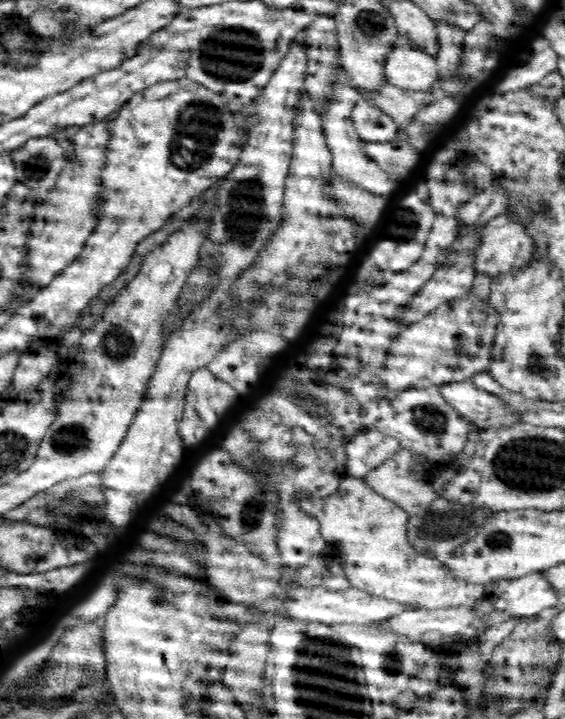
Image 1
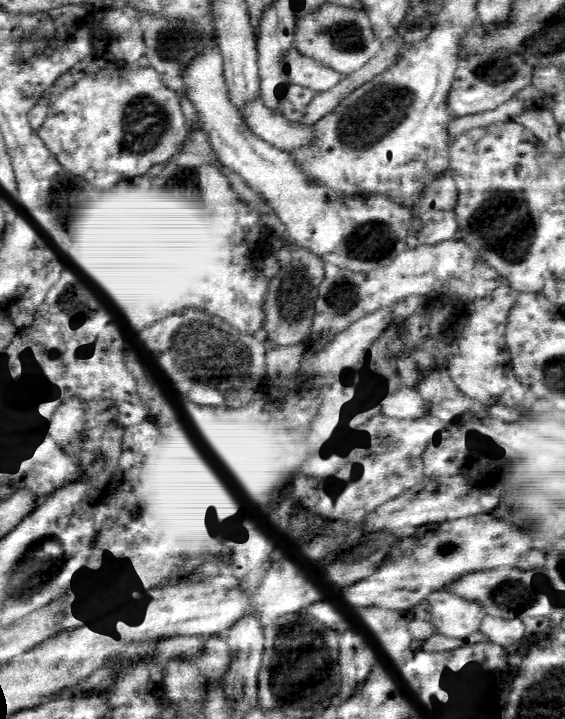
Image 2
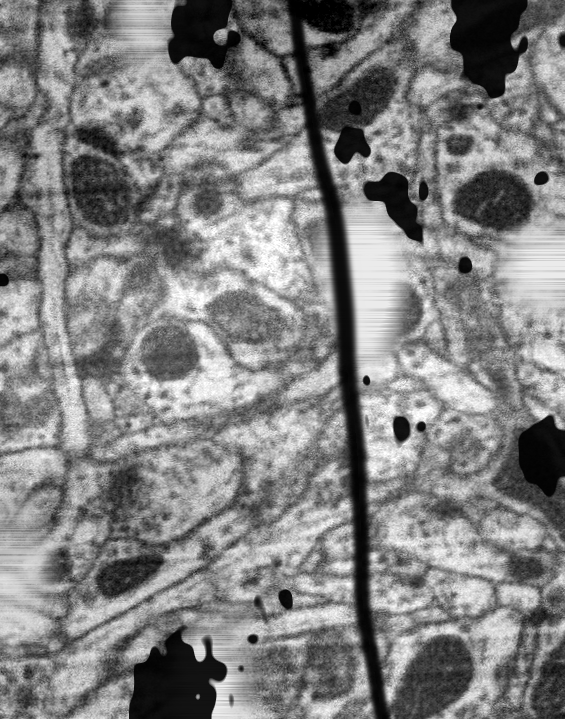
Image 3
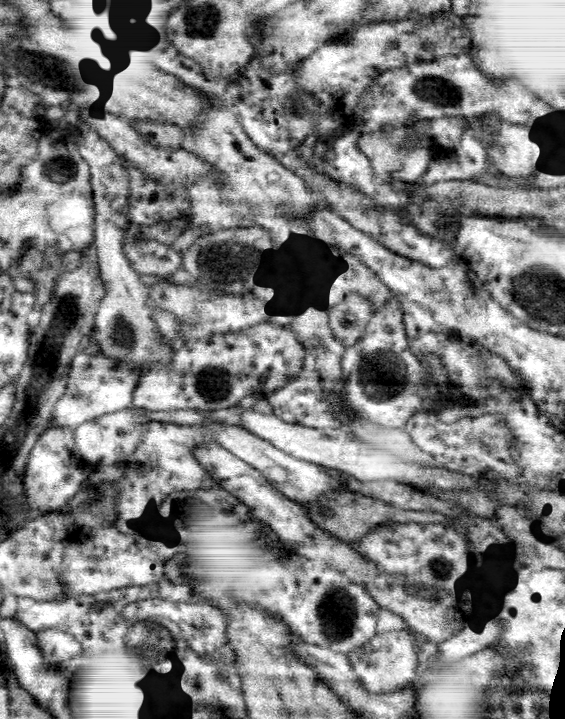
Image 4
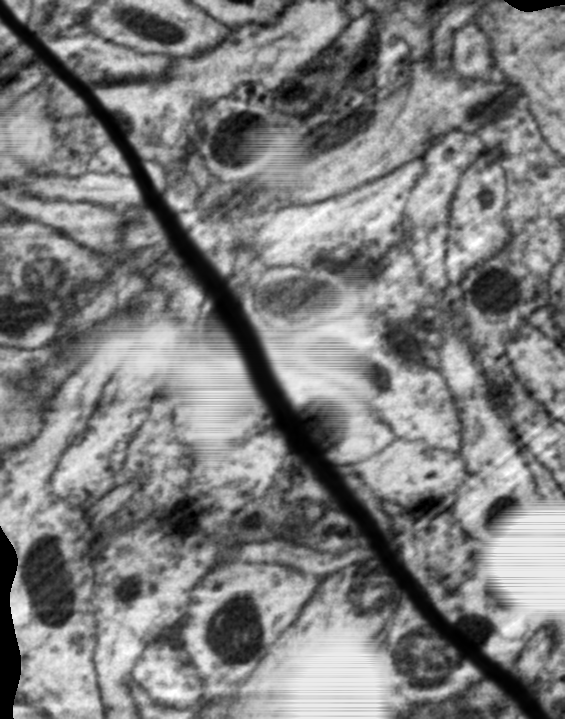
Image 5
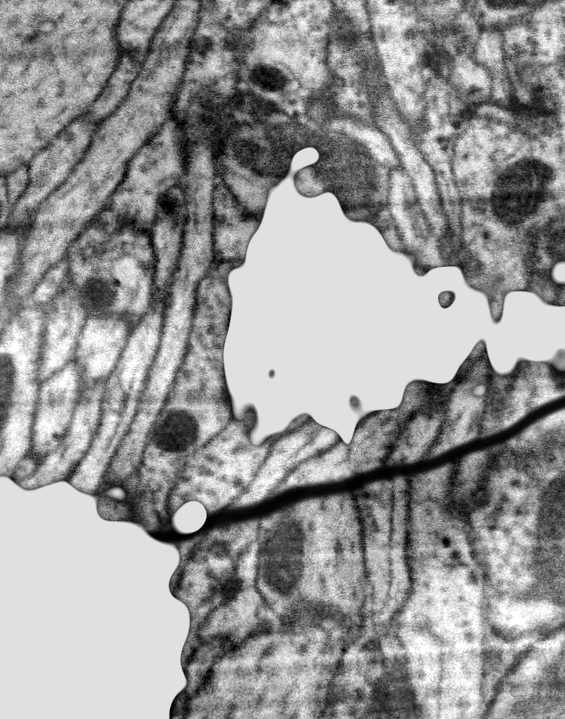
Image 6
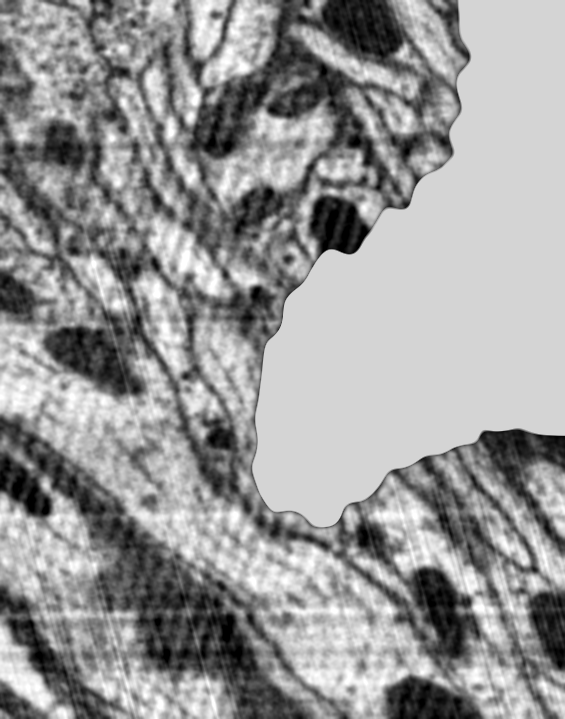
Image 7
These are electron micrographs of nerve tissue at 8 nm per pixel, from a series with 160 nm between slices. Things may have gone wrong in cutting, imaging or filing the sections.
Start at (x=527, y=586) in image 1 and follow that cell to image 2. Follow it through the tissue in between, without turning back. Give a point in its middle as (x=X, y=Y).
(x=452, y=615)

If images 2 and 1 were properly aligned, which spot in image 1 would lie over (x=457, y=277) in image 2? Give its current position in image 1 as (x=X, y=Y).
(x=488, y=265)

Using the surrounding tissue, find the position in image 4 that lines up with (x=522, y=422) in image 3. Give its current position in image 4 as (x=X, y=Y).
(x=0, y=449)

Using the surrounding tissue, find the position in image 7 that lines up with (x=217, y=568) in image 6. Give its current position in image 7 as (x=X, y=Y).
(x=389, y=519)

